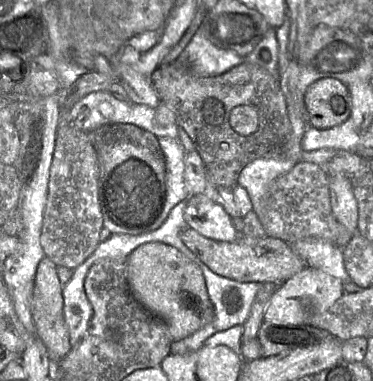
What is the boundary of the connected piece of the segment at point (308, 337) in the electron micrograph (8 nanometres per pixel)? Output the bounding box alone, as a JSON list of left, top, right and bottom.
[256,321,341,358]

